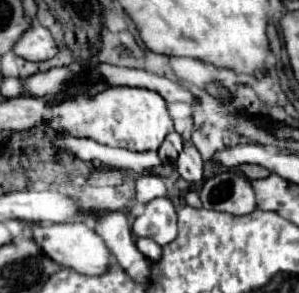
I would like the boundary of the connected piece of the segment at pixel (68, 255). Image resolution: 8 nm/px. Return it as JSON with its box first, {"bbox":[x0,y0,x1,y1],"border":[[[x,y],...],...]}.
{"bbox":[35,222,113,276],"border":[[[85,222],[39,226],[35,230],[35,240],[43,248],[43,252],[47,252],[47,256],[51,256],[57,264],[73,268],[79,274],[101,276],[101,274],[107,274],[111,264],[113,264],[113,252],[105,244],[105,240]]]}

